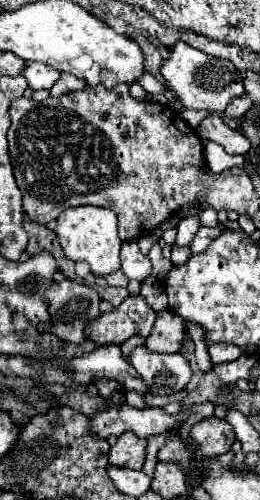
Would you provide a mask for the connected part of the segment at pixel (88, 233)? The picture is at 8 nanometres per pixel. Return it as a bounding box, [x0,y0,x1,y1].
[56,205,120,275]

